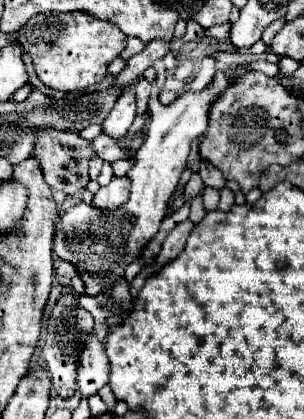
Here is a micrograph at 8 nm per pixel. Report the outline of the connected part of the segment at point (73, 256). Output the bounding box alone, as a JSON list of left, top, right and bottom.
[53,63,253,295]

